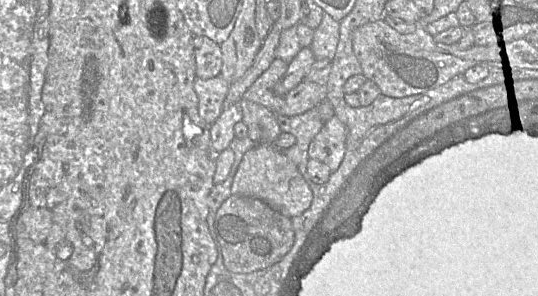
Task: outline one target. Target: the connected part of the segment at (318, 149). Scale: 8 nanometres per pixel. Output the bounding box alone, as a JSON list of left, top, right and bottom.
[308,116,347,171]

